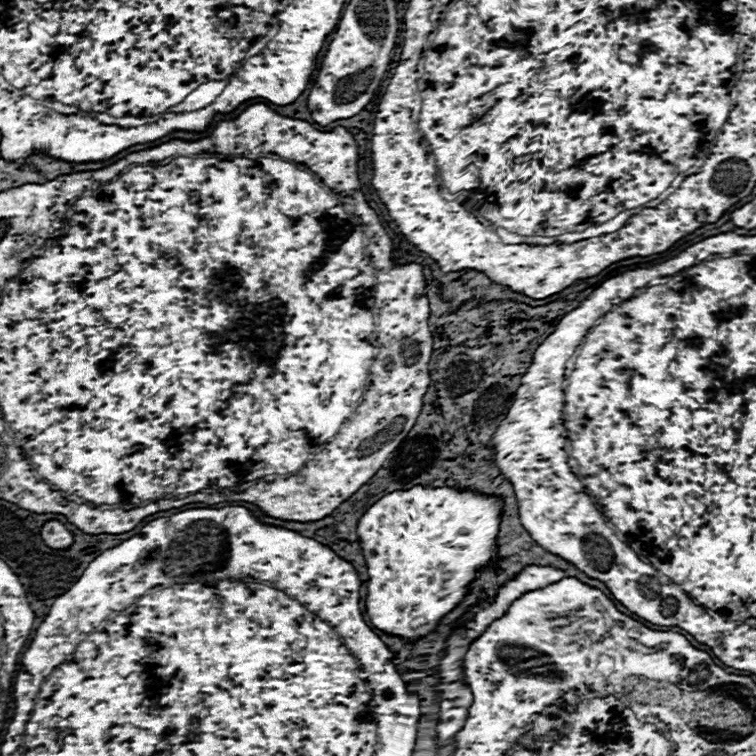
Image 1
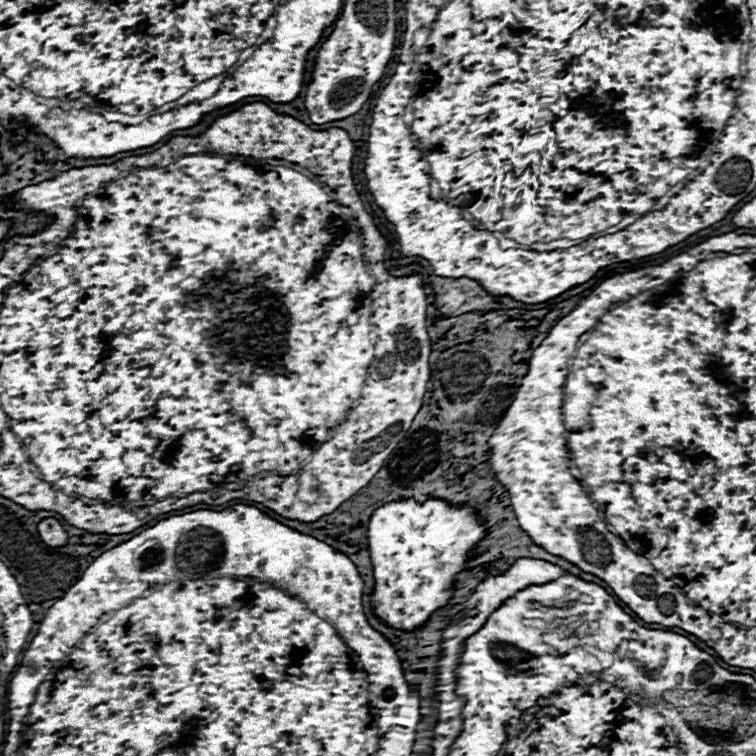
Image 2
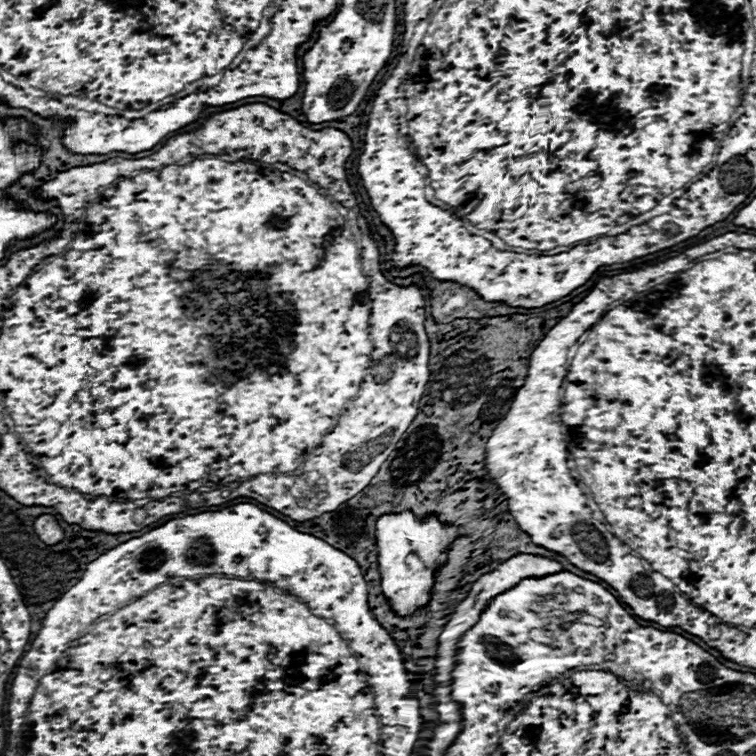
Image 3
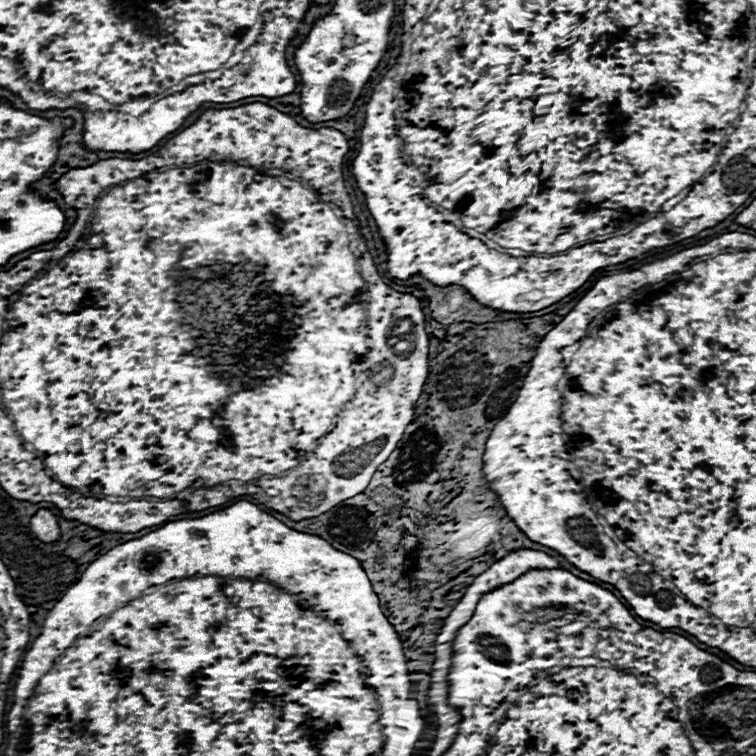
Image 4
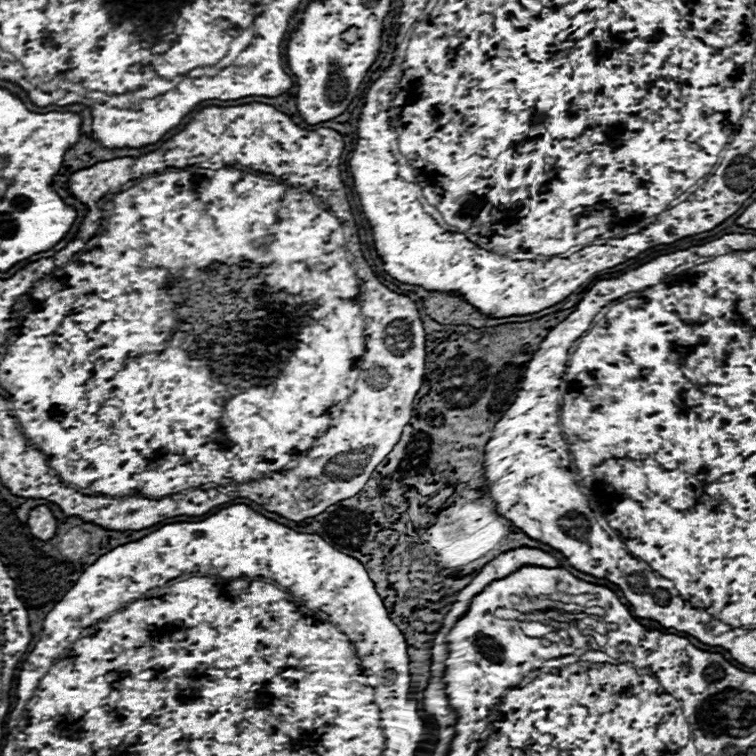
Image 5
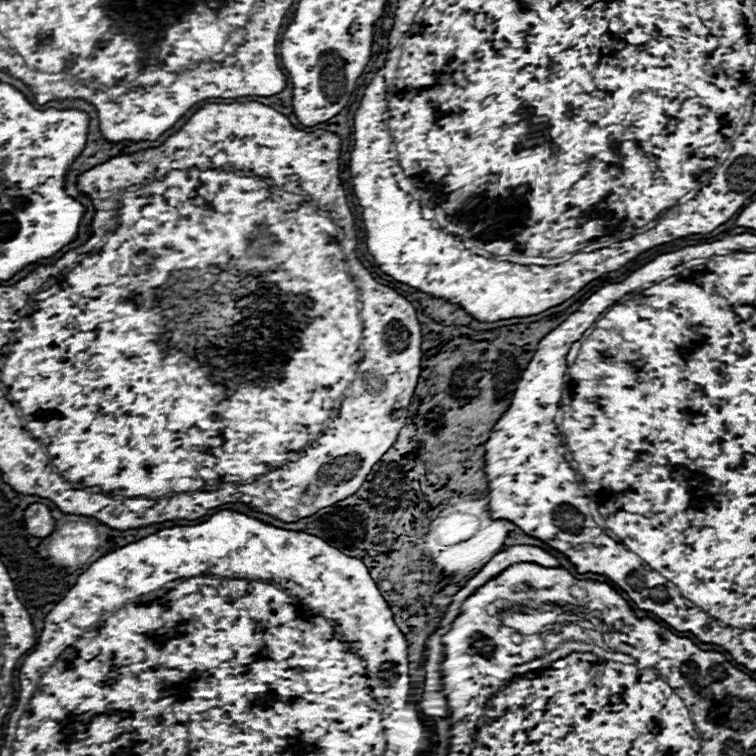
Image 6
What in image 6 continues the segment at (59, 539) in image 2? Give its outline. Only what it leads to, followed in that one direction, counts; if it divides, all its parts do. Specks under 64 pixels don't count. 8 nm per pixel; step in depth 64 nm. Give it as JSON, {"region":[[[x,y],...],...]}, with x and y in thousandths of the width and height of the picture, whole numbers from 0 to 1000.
{"region":[[[40,667],[32,675],[32,690],[34,690],[34,701],[48,712],[61,712],[74,698],[74,690],[66,680],[66,672],[58,667]]]}

